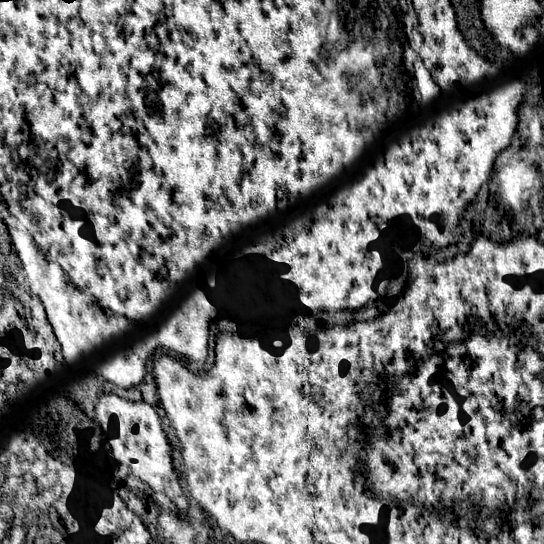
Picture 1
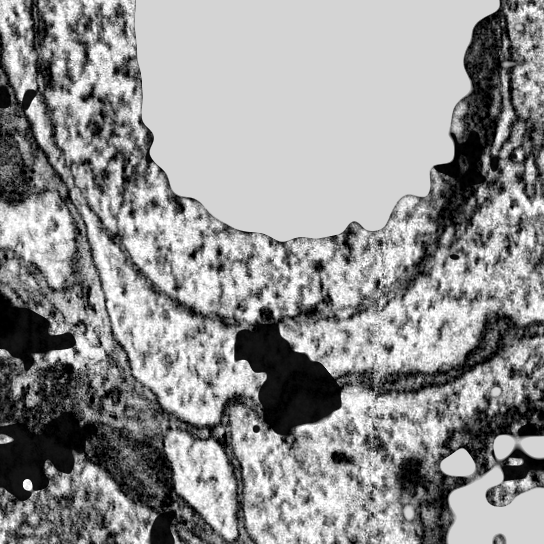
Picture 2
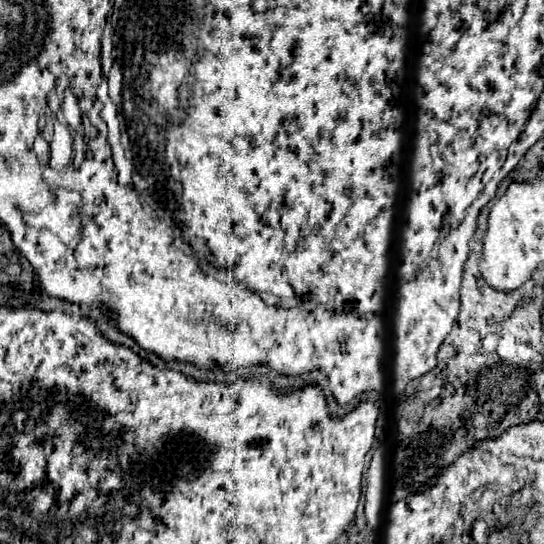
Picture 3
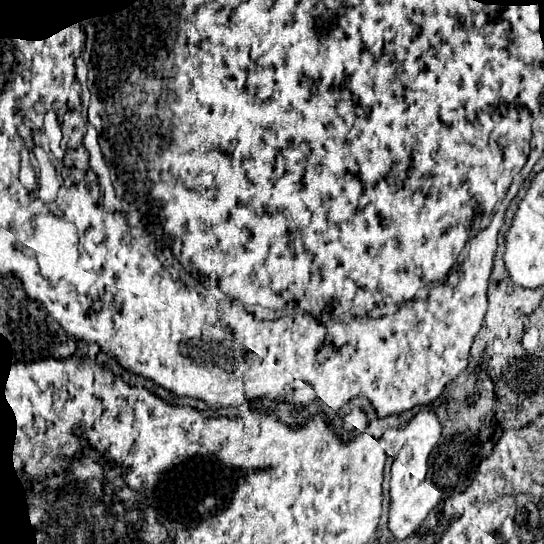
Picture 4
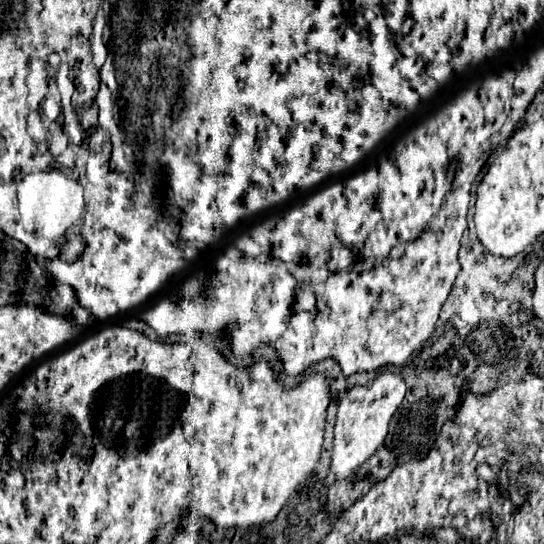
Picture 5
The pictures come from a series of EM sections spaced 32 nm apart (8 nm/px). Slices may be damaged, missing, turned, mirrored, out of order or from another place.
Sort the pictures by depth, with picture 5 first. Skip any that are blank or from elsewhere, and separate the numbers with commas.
5, 4, 3, 2, 1

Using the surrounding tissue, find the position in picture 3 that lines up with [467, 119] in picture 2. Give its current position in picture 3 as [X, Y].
[143, 100]

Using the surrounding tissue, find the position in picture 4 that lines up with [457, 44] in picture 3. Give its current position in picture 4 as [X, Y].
[464, 44]

